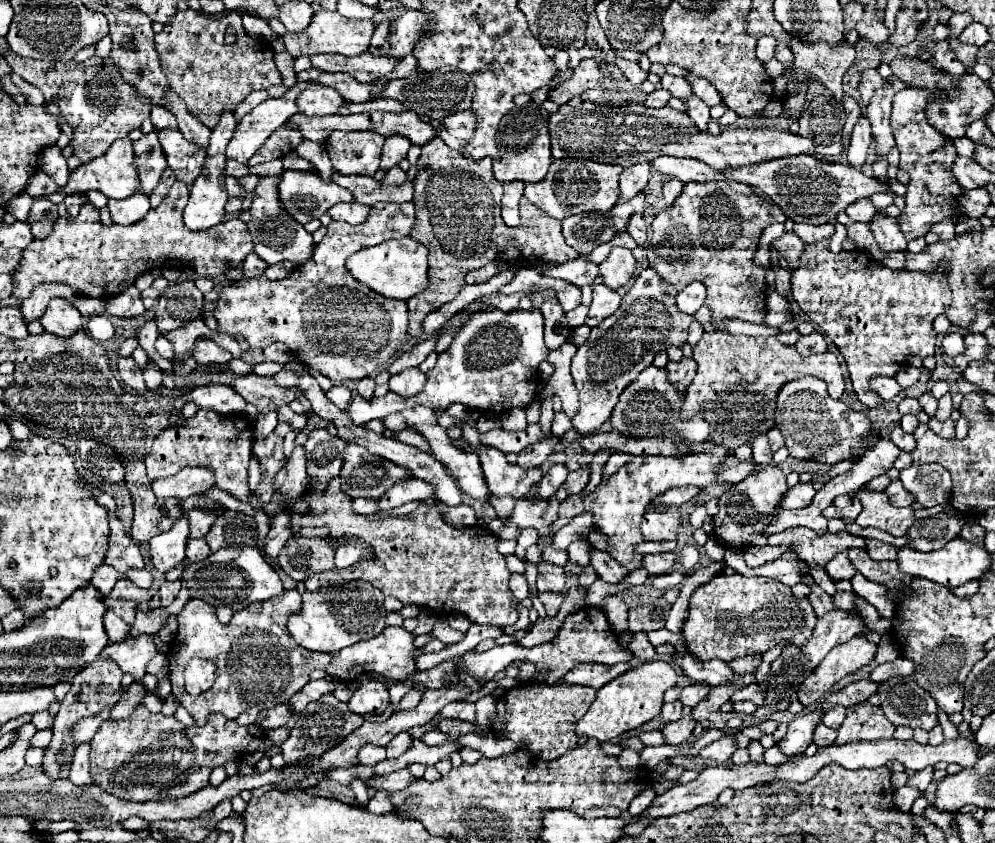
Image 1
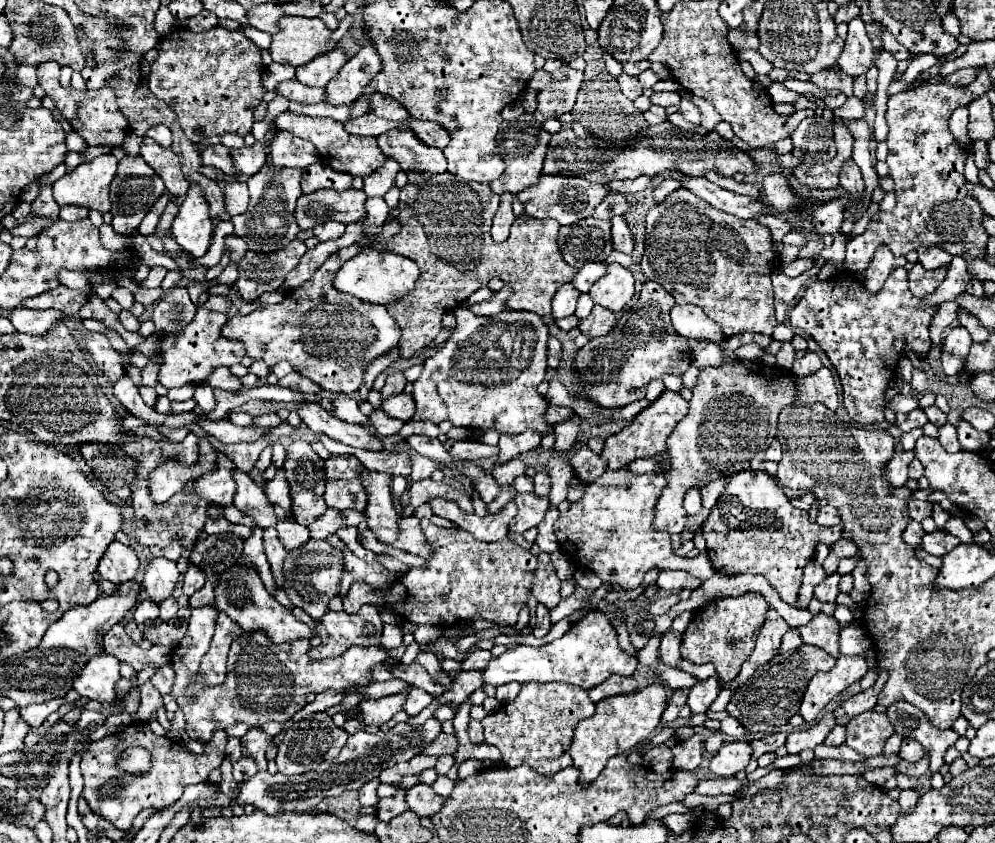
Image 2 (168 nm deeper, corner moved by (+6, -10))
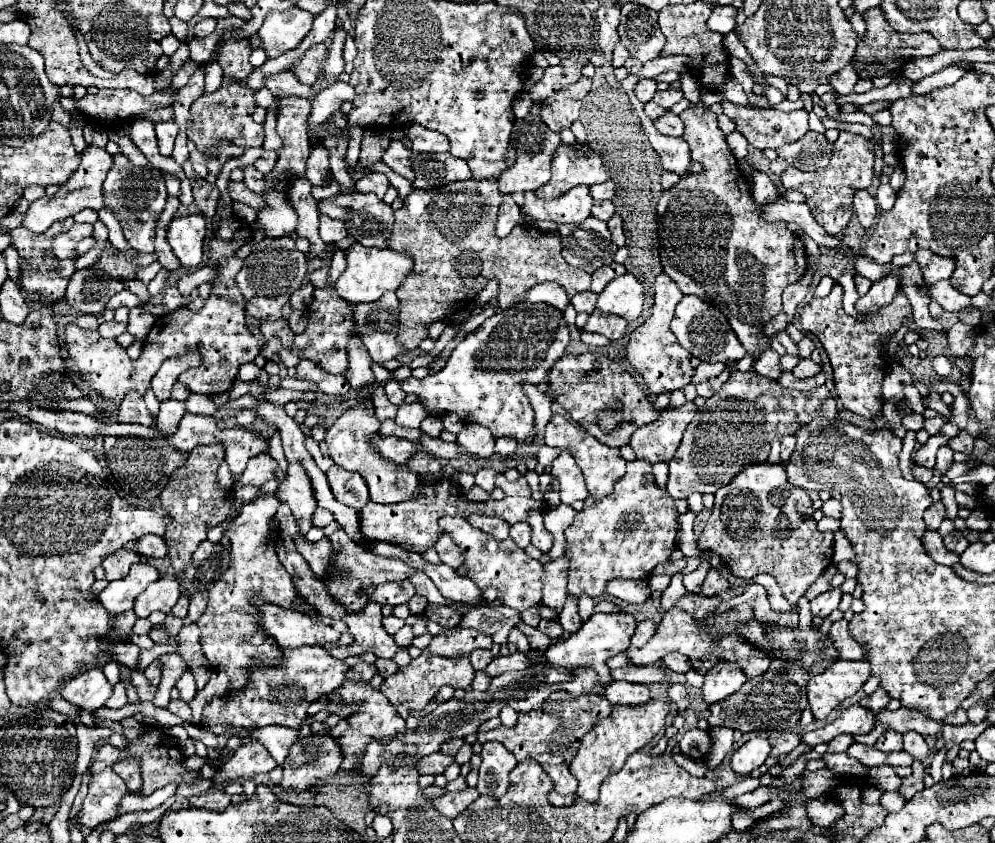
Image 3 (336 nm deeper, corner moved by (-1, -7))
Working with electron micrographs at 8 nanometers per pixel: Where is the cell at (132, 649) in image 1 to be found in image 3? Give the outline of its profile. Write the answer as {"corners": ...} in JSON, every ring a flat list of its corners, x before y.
{"corners":[[91,668,63,682,59,686,59,692,69,704,77,706,79,710,93,712,105,704,113,692,113,686,107,682,101,668]]}

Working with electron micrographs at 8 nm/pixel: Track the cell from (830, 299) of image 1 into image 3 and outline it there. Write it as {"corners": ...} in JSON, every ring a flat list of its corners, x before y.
{"corners":[[835,284,829,292,829,296,825,298,813,298,807,306,801,308,801,314,799,314,799,322,801,322,801,328,815,334,819,338,819,342,823,344,827,356,829,356,829,364,833,368,833,382,835,382,835,396,841,400,841,404,859,414,859,416,865,416,865,418,875,418,881,414,881,386,883,386,883,378,885,378,885,372,887,372,887,364,885,360,881,358,883,352,885,352,885,346,879,344,879,340,889,332,893,330,895,326,899,326,907,316,911,316,911,304,907,300,907,296,899,290,895,300,887,306,887,308,881,308,879,312,875,314,867,314,865,322,857,322,855,318,847,316,843,312,843,306,841,306,841,300,843,300,843,288,839,284]]}

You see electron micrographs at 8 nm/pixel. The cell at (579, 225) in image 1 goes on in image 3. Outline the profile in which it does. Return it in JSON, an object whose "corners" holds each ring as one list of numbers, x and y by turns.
{"corners":[[591,216,581,224,559,224,561,246,565,260,593,274,601,266,613,262,617,246,611,240,611,232,603,220,593,220]]}

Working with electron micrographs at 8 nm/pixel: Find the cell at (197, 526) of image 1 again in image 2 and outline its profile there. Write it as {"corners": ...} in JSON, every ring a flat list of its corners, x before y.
{"corners":[[172,541,170,545,166,545,166,547,150,547,150,551,152,551,152,555,154,557,166,557,166,559,172,559,172,561,178,561,178,557,182,555,182,545,180,545,180,541]]}

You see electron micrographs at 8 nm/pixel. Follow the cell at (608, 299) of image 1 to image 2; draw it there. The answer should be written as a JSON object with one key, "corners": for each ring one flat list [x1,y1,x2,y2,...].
{"corners":[[594,305,592,313,580,321,578,329,586,335,586,337,600,337,600,335,606,335,612,327,616,325,616,315,612,311,608,311,606,307,602,305]]}

